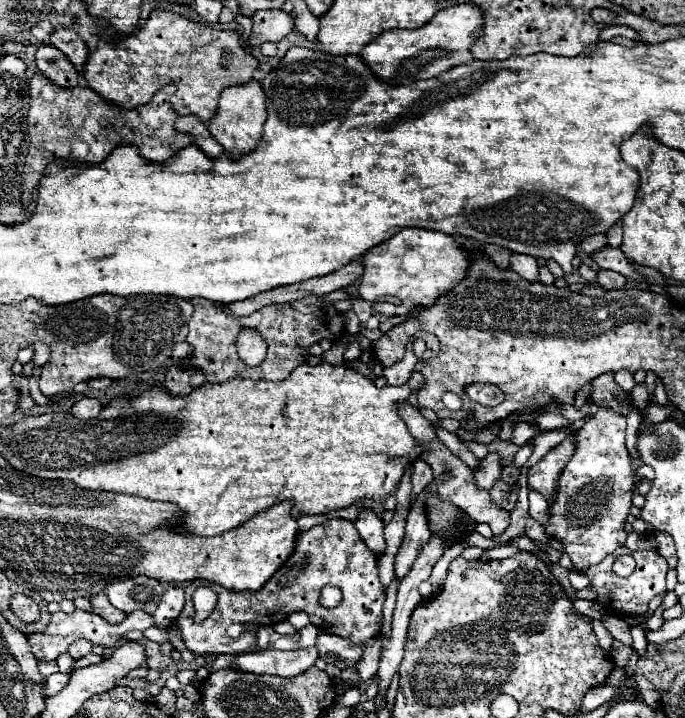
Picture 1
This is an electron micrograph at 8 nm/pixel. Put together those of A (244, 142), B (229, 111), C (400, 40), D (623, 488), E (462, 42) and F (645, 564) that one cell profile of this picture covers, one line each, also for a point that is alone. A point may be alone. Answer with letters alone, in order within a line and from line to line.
A B
C E
D
F

